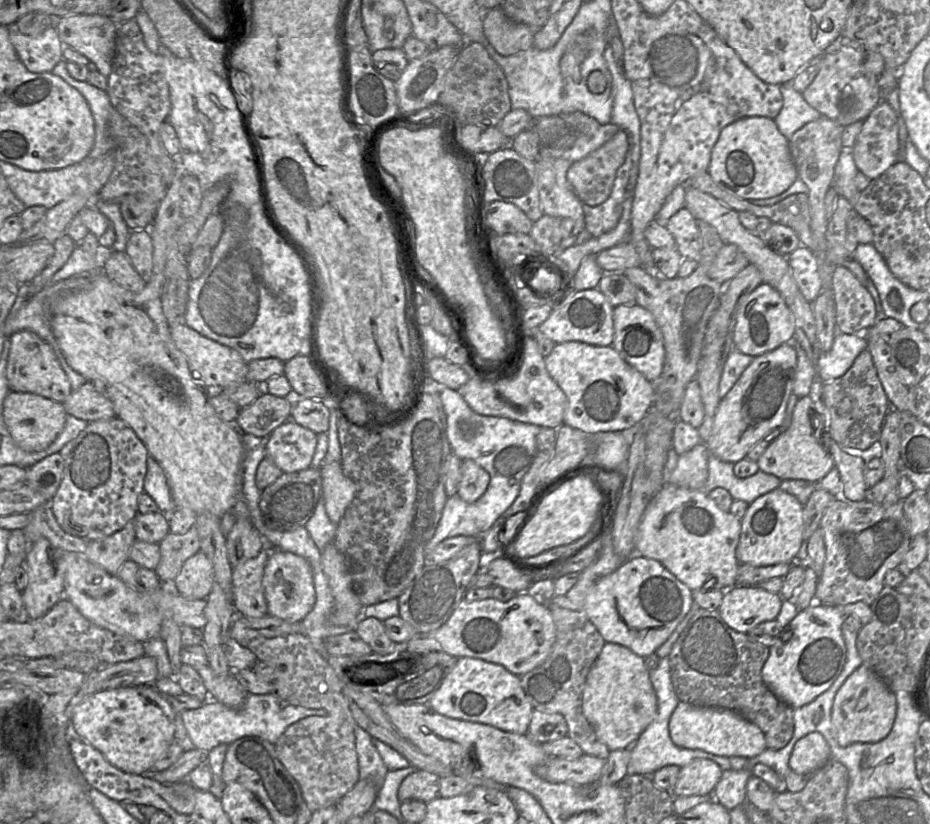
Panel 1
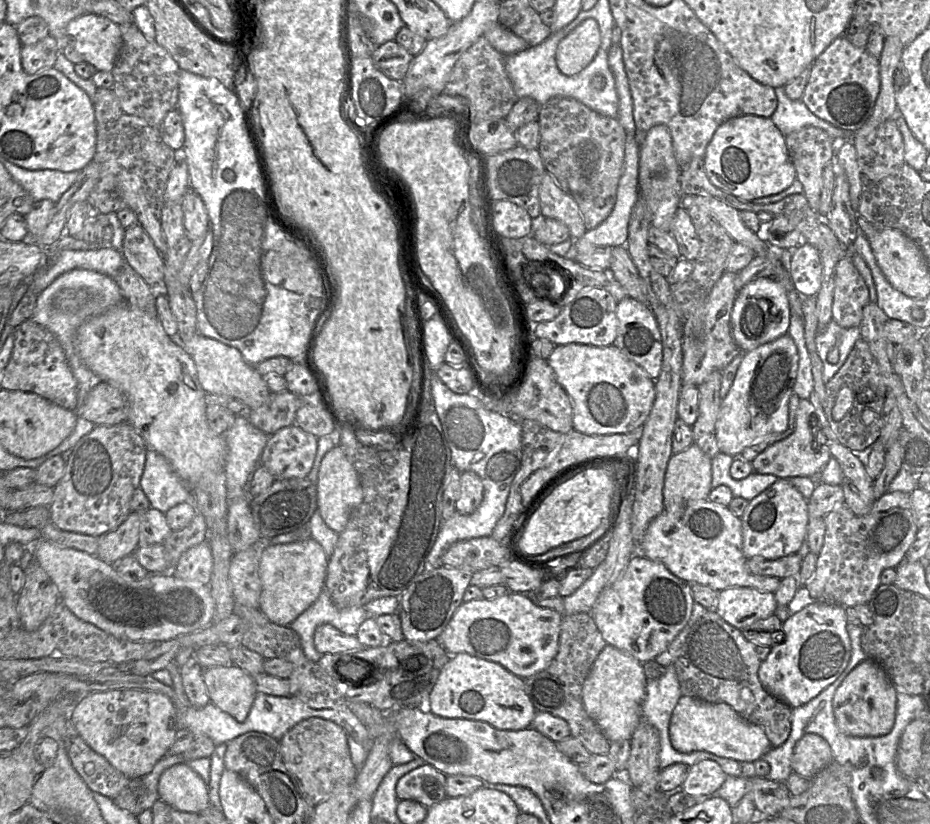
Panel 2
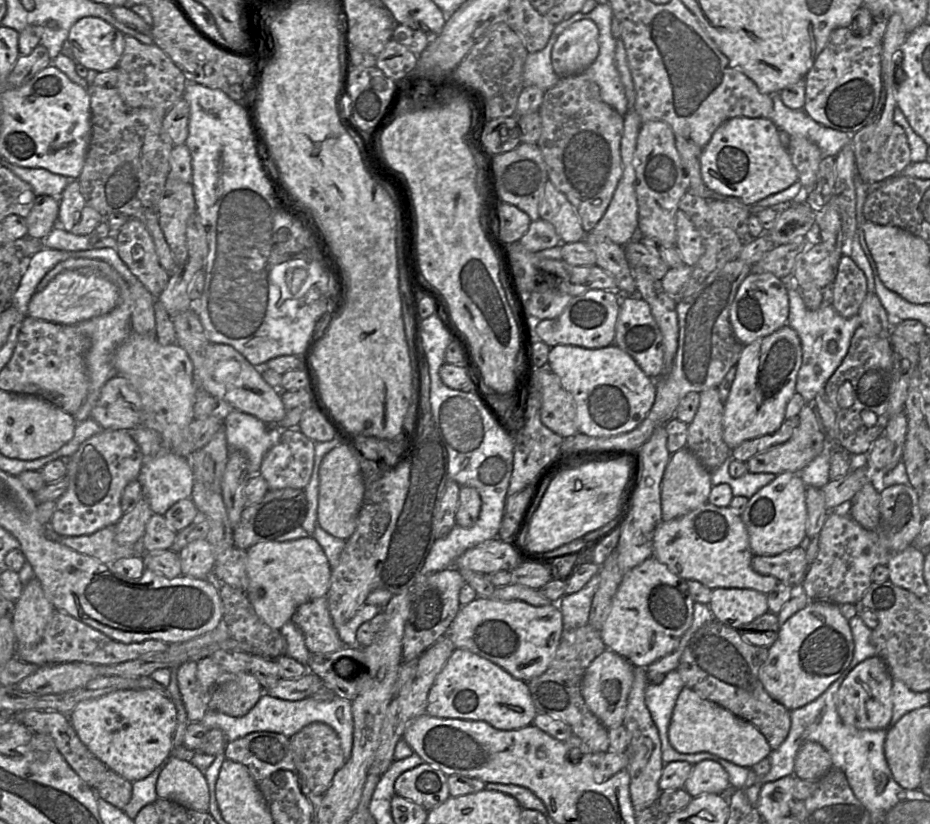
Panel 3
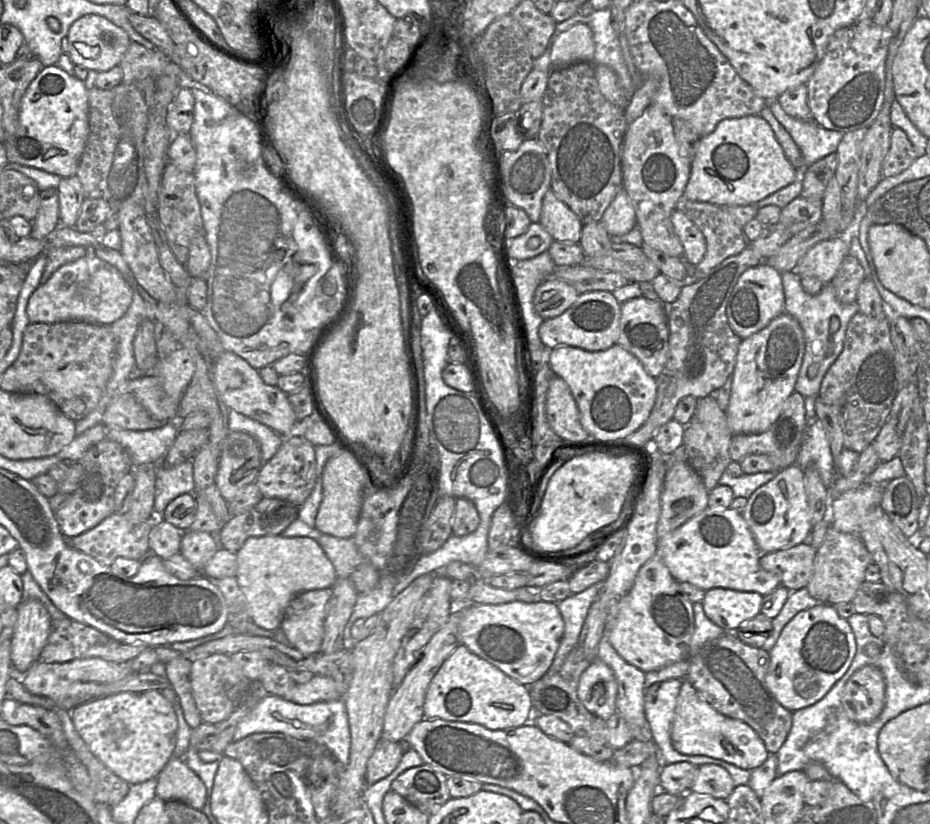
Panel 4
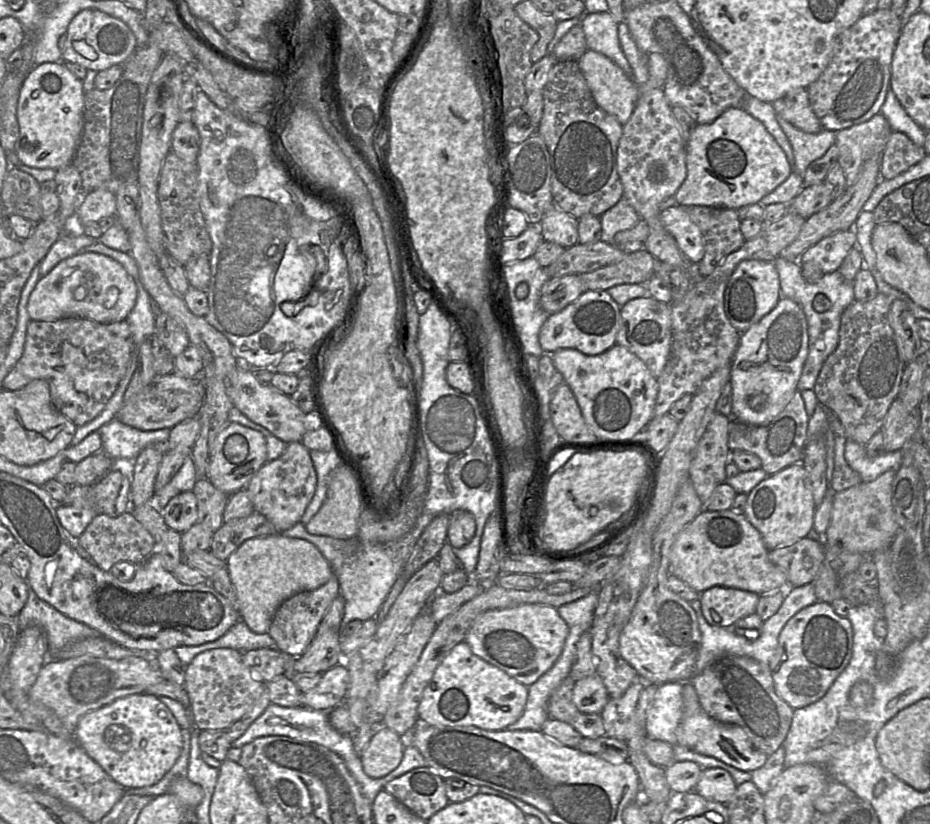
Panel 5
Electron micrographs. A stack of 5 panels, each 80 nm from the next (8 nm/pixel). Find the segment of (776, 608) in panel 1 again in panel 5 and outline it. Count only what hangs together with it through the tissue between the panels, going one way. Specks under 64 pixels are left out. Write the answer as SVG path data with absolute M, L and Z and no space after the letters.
M721 586L699 595L701 611L712 626L732 628L740 619L755 614L760 596L749 591Z

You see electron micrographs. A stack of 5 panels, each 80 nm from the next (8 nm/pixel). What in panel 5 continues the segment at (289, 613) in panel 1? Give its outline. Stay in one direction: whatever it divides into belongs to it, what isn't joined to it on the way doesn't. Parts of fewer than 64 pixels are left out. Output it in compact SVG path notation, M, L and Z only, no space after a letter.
M280 533L244 541L226 560L235 587L240 620L258 633L268 633L279 606L293 595L324 585L333 575L329 562L311 542Z

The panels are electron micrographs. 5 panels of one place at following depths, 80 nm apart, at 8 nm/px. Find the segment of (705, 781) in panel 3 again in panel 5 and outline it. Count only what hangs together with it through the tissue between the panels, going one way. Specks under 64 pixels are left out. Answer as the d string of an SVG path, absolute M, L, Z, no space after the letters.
M722 768L703 769L694 791L715 802L727 804L733 797L737 785L729 772Z

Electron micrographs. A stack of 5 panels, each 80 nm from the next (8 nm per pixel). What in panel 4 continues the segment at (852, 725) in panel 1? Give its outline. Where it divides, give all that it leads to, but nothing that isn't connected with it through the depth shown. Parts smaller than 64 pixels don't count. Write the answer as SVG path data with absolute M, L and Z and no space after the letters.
M866 665L846 682L842 692L842 706L846 716L860 724L873 722L885 705L885 680L881 670Z

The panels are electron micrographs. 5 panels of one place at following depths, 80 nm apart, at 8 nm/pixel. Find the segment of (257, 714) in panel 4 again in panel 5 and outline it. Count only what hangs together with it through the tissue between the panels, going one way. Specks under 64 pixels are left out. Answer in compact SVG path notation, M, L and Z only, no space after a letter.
M271 703L247 730L232 743L232 746L241 748L243 745L252 742L256 738L274 735L288 736L293 739L322 745L338 754L344 760L346 766L351 766L356 756L356 750L351 736L339 733L330 724L328 711L314 710L305 706L282 707L273 703Z

